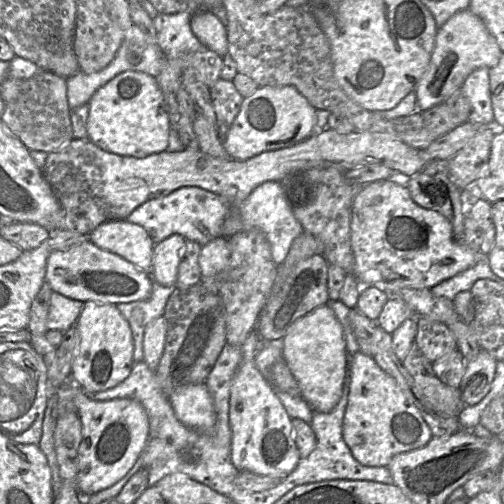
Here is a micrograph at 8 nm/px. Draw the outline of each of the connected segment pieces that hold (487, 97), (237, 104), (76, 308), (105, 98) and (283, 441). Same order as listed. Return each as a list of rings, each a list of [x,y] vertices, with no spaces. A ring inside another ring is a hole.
[[[481,67],[473,71],[465,80],[462,91],[468,97],[472,108],[472,119],[482,126],[495,125],[490,91],[490,68]]]
[[[222,78],[210,88],[210,95],[217,116],[218,135],[223,139],[237,117],[244,97],[238,92],[232,81]]]
[[[53,292],[47,318],[48,330],[66,332],[75,326],[82,312],[84,302]]]
[[[139,71],[118,74],[90,99],[88,139],[109,153],[145,158],[167,150],[171,130],[165,96],[155,77]]]
[[[242,357],[230,388],[229,405],[231,459],[237,471],[286,478],[301,459],[293,439],[292,419],[257,368],[255,360],[246,361]]]

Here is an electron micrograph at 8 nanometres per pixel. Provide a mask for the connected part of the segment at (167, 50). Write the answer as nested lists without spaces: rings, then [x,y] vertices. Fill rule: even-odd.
[[[184,11],[175,14],[158,14],[153,19],[157,44],[167,59],[184,53],[209,50],[192,31],[193,15],[194,12]]]

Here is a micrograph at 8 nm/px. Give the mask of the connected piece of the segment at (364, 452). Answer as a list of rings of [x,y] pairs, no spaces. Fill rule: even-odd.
[[[361,351],[350,356],[349,394],[342,434],[353,457],[360,464],[372,467],[387,466],[395,455],[421,448],[432,438],[431,429],[422,418],[420,405],[412,392],[401,389],[396,381],[377,365],[373,357]]]

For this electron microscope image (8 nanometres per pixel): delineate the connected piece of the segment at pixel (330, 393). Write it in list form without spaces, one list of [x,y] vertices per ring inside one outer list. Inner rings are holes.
[[[326,305],[297,319],[283,341],[282,357],[297,380],[301,397],[313,412],[327,413],[338,403],[347,373],[347,351],[343,329]]]

